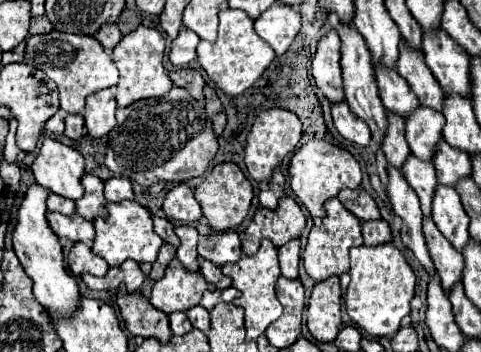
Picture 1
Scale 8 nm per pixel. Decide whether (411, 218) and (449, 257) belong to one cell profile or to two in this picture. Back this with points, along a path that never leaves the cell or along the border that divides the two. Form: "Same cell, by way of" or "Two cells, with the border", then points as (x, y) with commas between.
Two cells, with the border (423, 216), (422, 233), (424, 234), (424, 239), (426, 240), (426, 245), (430, 257), (434, 262), (435, 274)

